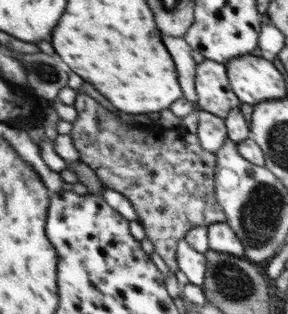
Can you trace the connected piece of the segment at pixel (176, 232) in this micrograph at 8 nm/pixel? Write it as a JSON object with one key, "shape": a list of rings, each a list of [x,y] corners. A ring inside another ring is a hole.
{"shape":[[[83,91],[76,93],[74,106],[78,115],[75,122],[71,122],[69,135],[79,153],[79,161],[93,169],[106,188],[119,192],[132,203],[146,238],[154,245],[155,255],[163,258],[169,270],[175,273],[179,269],[176,263],[178,241],[192,227],[208,227],[227,219],[215,200],[216,154],[203,149],[197,135],[182,127],[161,129],[159,133],[147,127],[129,127]]]}

